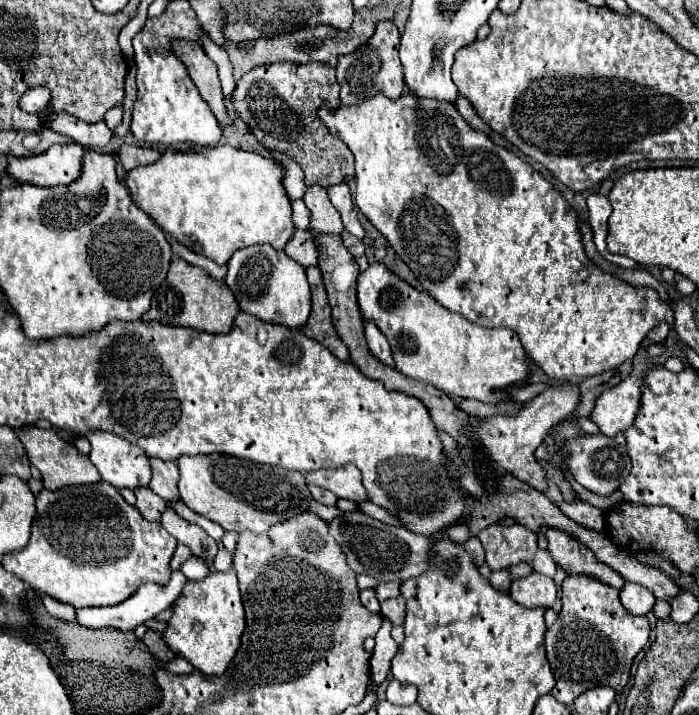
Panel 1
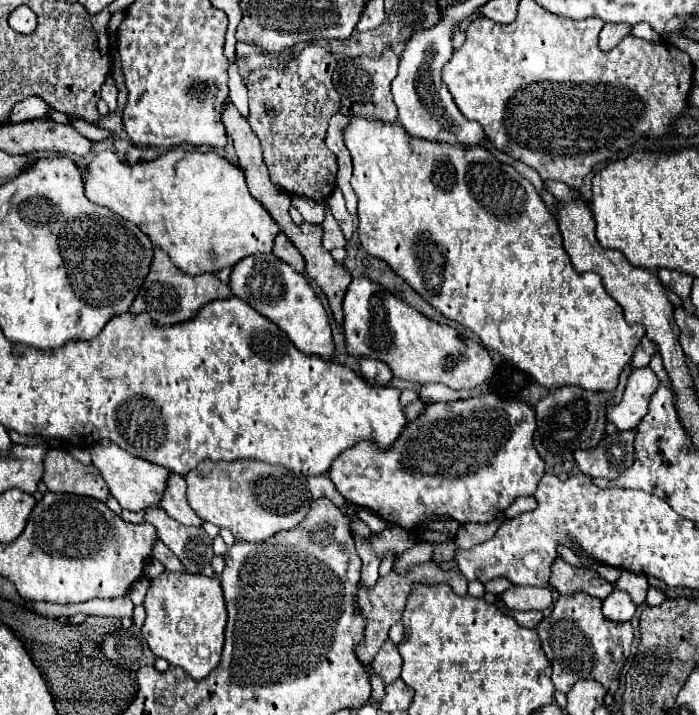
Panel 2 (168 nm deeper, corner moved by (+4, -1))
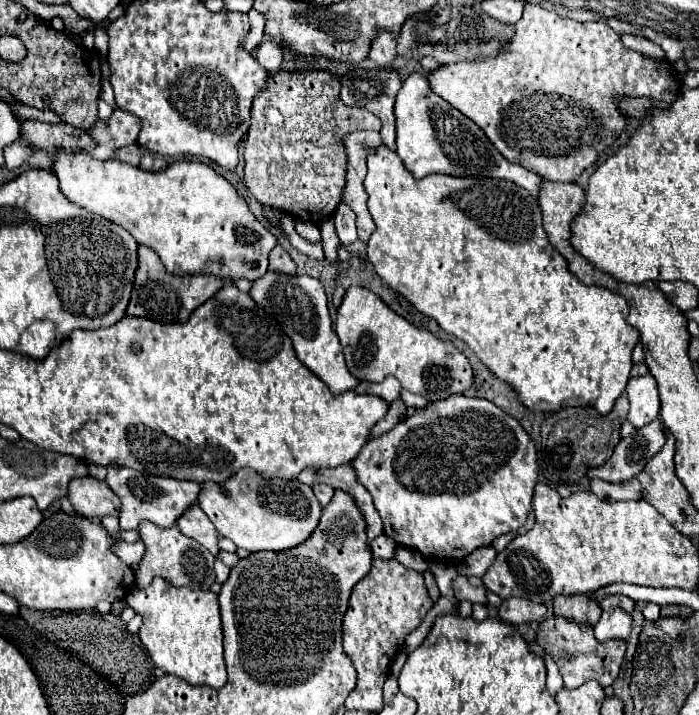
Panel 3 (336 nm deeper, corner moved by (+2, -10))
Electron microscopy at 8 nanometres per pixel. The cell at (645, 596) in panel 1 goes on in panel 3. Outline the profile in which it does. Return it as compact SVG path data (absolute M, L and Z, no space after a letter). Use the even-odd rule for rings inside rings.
M612 608L608 612L602 612L602 618L594 626L594 636L598 642L606 642L612 638L626 640L630 636L630 628L632 628L630 614L626 614L620 608Z

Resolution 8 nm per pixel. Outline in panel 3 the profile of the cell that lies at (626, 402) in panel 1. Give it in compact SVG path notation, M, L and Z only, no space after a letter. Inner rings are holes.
M644 374L638 378L630 378L626 386L626 394L630 400L630 412L628 420L642 428L648 422L652 422L660 414L660 400L658 400L658 388L652 374Z

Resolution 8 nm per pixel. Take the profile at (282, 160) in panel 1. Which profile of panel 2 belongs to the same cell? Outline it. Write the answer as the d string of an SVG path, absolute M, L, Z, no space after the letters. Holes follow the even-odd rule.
M234 61L234 65L228 69L228 89L230 89L230 101L236 105L240 115L246 119L248 117L248 97L246 97L242 75L238 73L238 61Z

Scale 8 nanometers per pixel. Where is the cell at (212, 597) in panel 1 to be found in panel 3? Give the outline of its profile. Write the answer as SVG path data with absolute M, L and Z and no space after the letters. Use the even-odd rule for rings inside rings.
M156 578L146 590L134 590L128 594L126 602L136 608L136 612L144 618L140 626L140 640L146 646L152 662L162 668L166 674L176 674L178 678L196 684L222 688L226 684L226 666L224 666L224 646L222 646L222 624L218 610L218 596L214 592L190 590L190 588L174 588L164 578Z

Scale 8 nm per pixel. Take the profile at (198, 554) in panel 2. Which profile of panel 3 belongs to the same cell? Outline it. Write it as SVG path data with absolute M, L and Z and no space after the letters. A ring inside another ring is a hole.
M140 522L138 534L146 546L144 558L140 562L140 572L138 572L138 586L140 588L148 588L150 582L156 576L160 576L160 578L166 578L176 588L186 586L192 590L210 590L210 586L214 584L214 578L216 578L216 574L214 574L214 560L216 558L202 544L180 534L178 526L164 530L164 528L156 528L150 522Z

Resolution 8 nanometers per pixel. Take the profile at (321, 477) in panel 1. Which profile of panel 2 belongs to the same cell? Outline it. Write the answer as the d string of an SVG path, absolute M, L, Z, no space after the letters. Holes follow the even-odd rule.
M494 393L464 401L432 403L424 415L410 421L398 437L394 449L376 451L362 441L336 457L328 477L336 491L350 503L370 509L384 521L414 529L430 517L450 515L458 523L494 521L498 511L506 511L518 497L530 497L544 475L544 461L532 447L534 407L526 401L504 401Z

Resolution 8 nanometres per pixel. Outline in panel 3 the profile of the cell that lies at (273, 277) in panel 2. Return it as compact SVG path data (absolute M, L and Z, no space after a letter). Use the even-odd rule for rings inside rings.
M266 272L258 278L250 290L250 296L262 306L268 314L272 314L284 332L292 338L296 356L304 366L308 366L334 394L342 394L344 390L354 390L358 386L358 378L354 378L346 364L342 346L338 342L336 332L332 330L332 318L328 314L326 294L318 278L312 276L288 276L280 272Z

